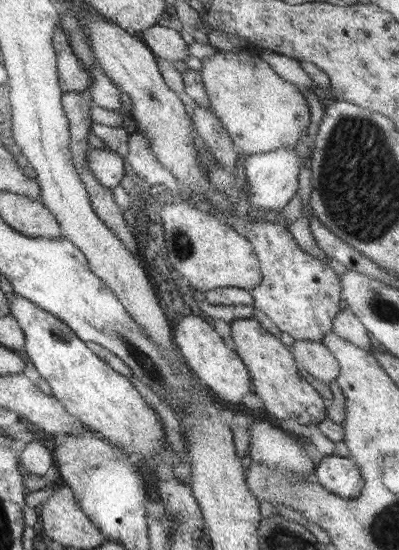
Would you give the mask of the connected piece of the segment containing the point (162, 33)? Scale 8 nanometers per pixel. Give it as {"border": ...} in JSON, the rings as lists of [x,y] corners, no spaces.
{"border":[[[156,24],[138,37],[158,59],[167,59],[174,64],[177,60],[185,62],[189,58],[188,45],[177,30]]]}

